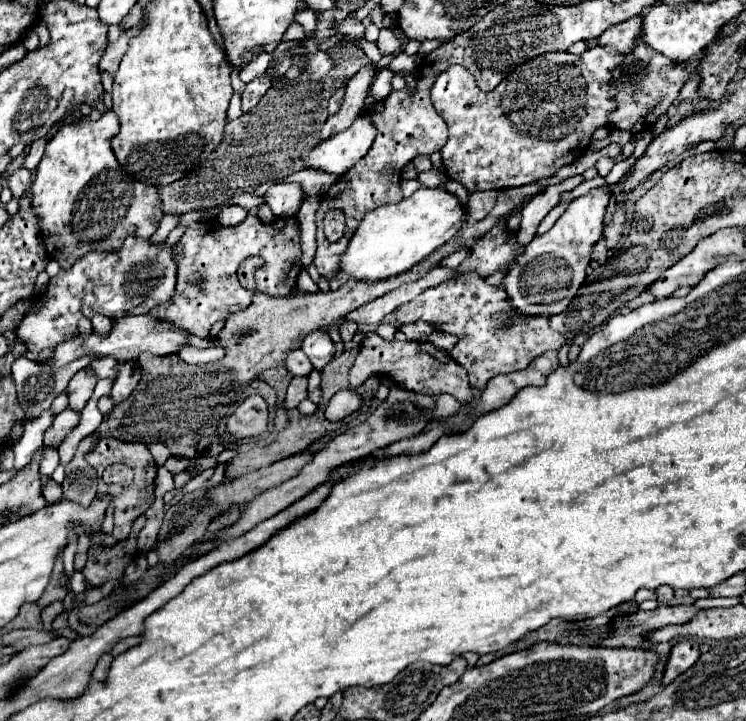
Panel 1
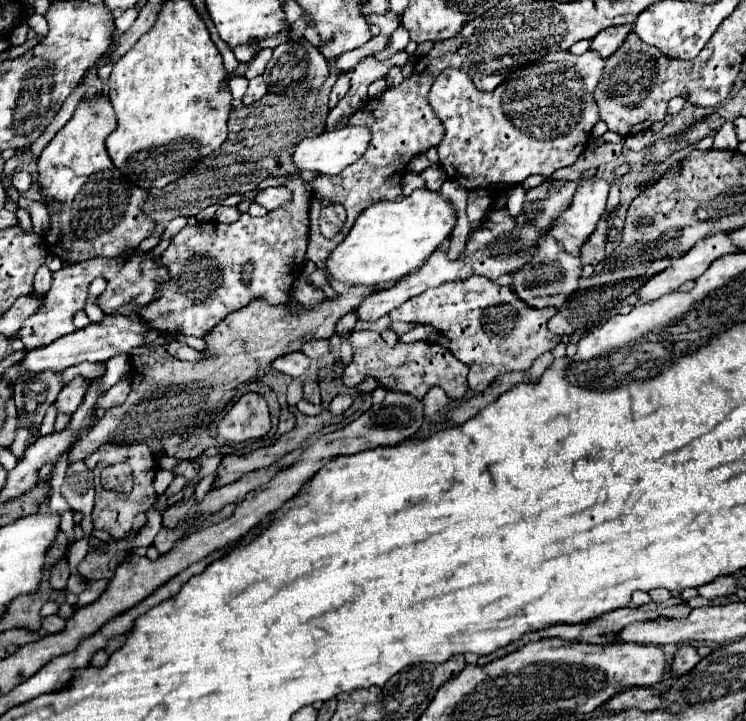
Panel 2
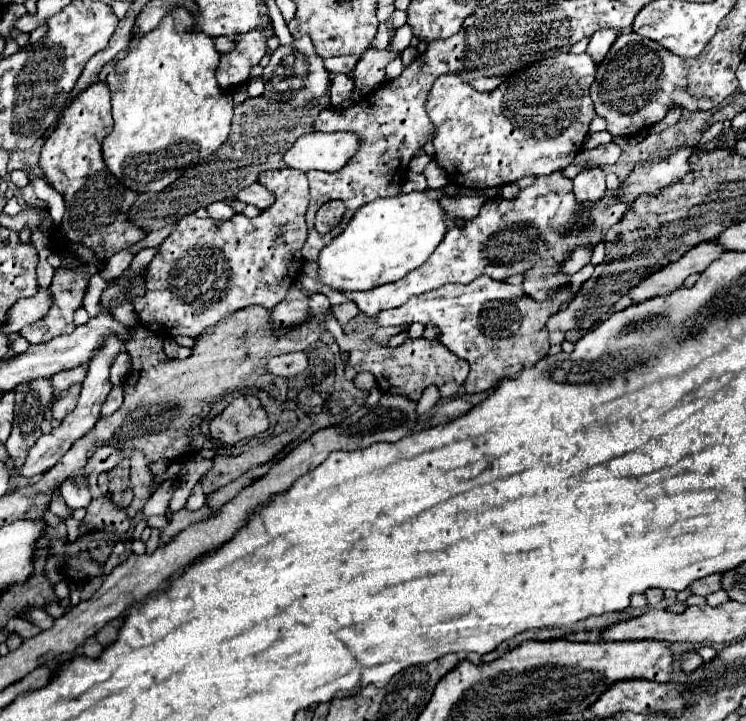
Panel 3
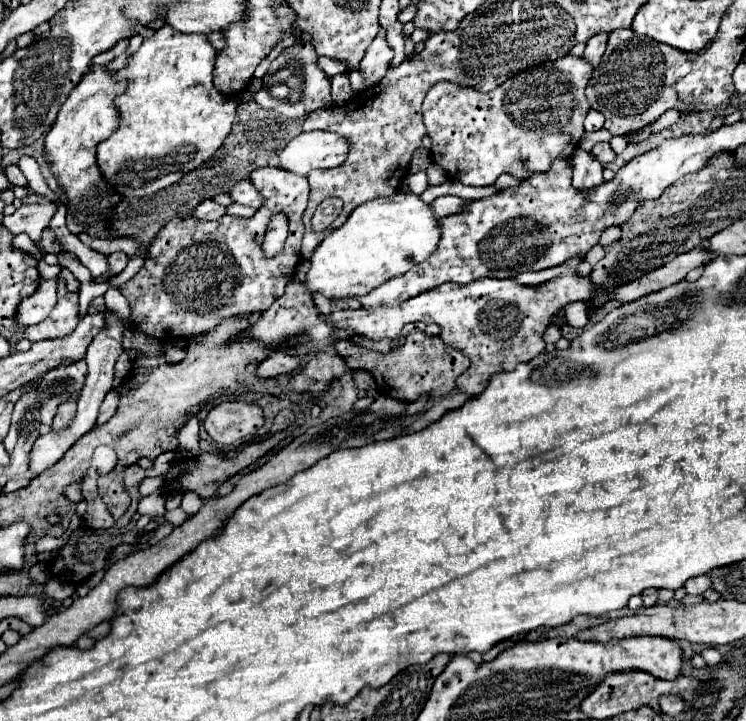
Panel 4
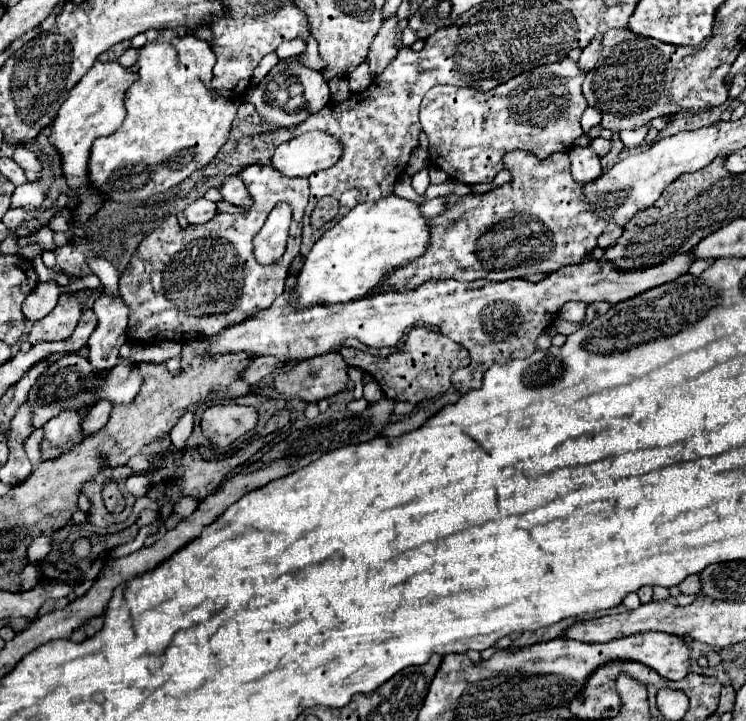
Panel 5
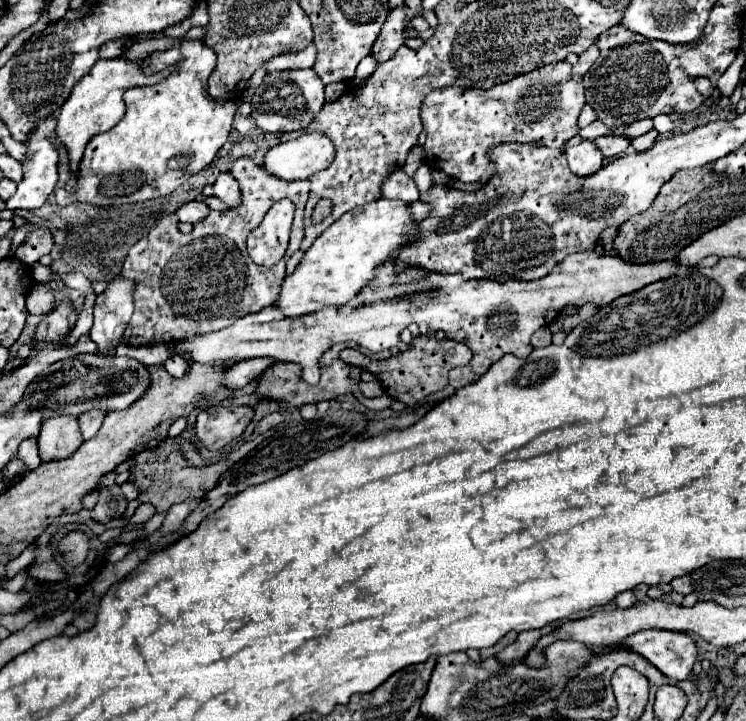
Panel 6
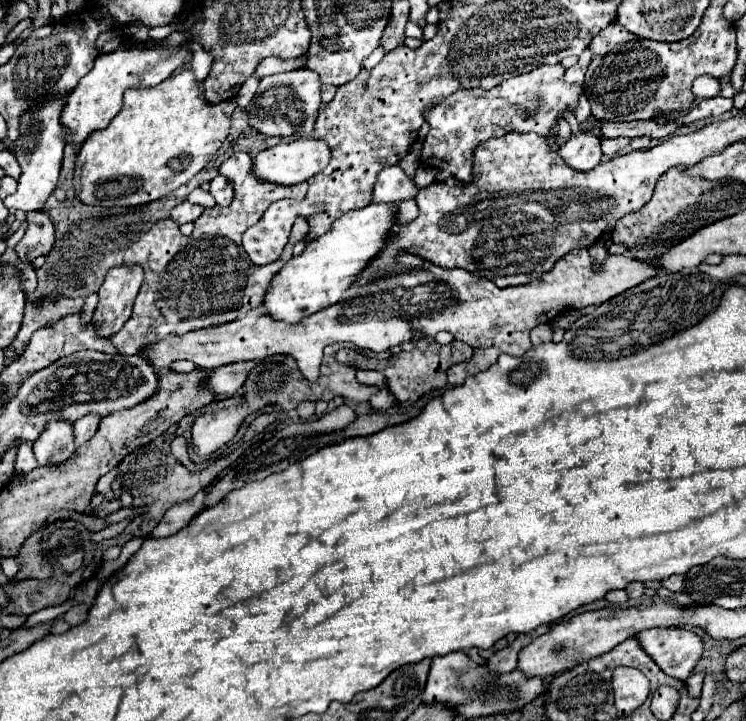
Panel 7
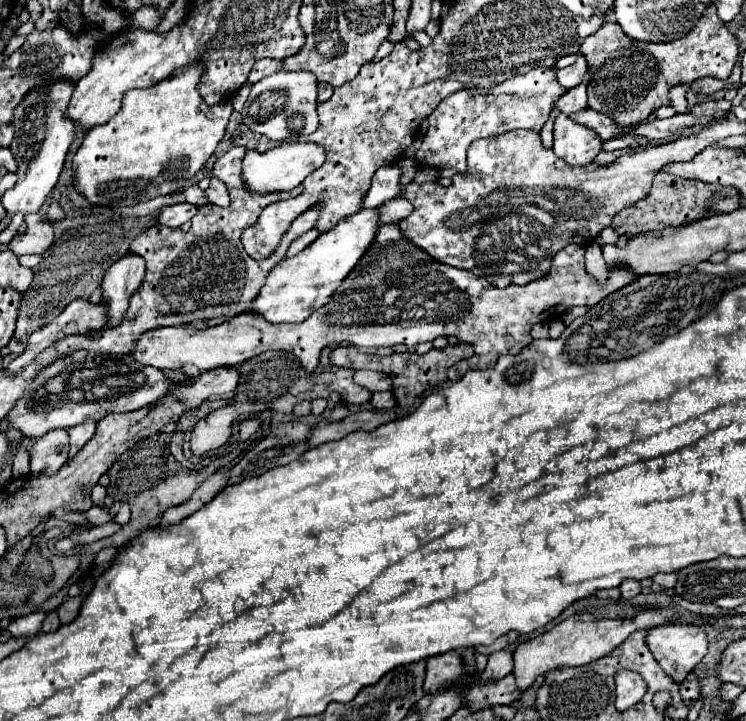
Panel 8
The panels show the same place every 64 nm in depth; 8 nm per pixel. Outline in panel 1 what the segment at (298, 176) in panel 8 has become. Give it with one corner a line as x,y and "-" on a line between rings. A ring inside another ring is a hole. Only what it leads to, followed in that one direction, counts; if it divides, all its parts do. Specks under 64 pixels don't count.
358,116
348,130
338,132
316,146
306,146
300,154
300,160
306,168
340,176
368,152
374,136
376,128
372,120

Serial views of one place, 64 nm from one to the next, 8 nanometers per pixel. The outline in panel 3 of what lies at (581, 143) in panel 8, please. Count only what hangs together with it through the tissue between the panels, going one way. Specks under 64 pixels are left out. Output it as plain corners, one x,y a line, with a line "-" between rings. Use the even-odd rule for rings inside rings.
588,166
574,178
574,194
578,202
596,202
604,196
606,182
604,182
604,170
600,166

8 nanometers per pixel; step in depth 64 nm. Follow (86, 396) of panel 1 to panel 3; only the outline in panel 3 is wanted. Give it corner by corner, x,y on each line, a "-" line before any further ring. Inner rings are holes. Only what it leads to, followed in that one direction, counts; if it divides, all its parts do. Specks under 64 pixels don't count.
80,384
76,388
70,388
68,392
64,392
64,396
54,404
54,418
62,420
66,414
70,414
76,408
76,396
80,394

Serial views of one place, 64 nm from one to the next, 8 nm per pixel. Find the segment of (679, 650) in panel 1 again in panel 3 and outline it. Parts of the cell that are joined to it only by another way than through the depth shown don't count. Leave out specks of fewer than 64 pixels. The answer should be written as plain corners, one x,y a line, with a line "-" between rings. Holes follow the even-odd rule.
688,652
684,654
684,660
682,660
682,670
686,672
694,672
696,668
700,668
704,664
704,660
700,658
698,652

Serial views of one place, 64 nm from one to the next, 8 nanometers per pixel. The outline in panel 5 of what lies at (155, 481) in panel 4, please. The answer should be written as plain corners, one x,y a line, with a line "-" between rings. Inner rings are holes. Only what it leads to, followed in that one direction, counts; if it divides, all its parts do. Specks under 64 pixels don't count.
136,474
129,477
125,482
126,488
135,498
145,496
146,492
150,489
150,486
154,484
154,482
147,477
140,474
138,475

